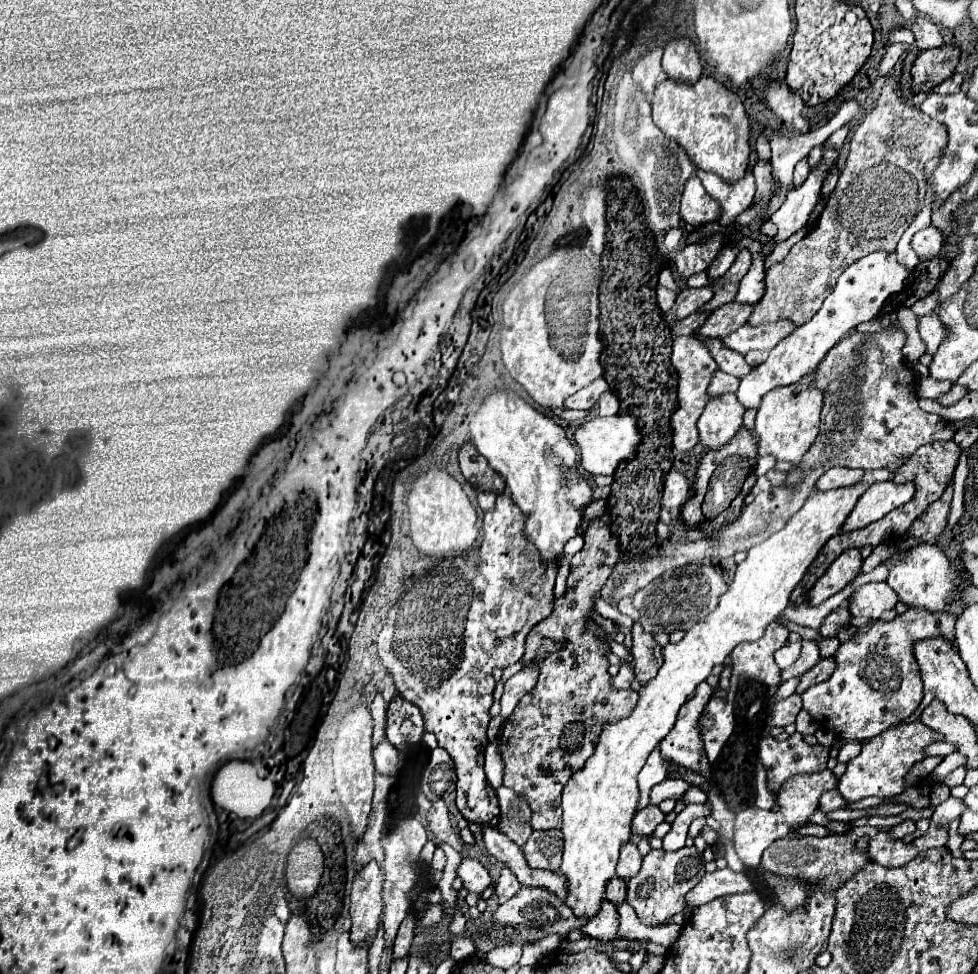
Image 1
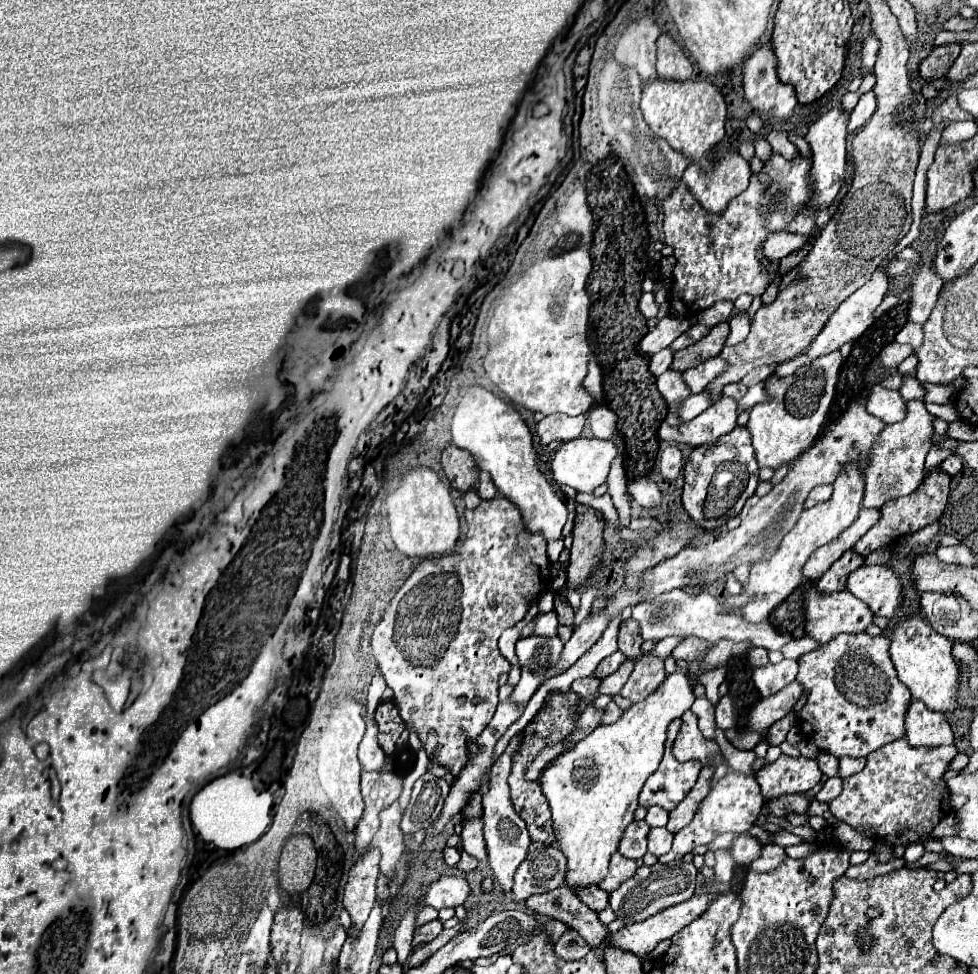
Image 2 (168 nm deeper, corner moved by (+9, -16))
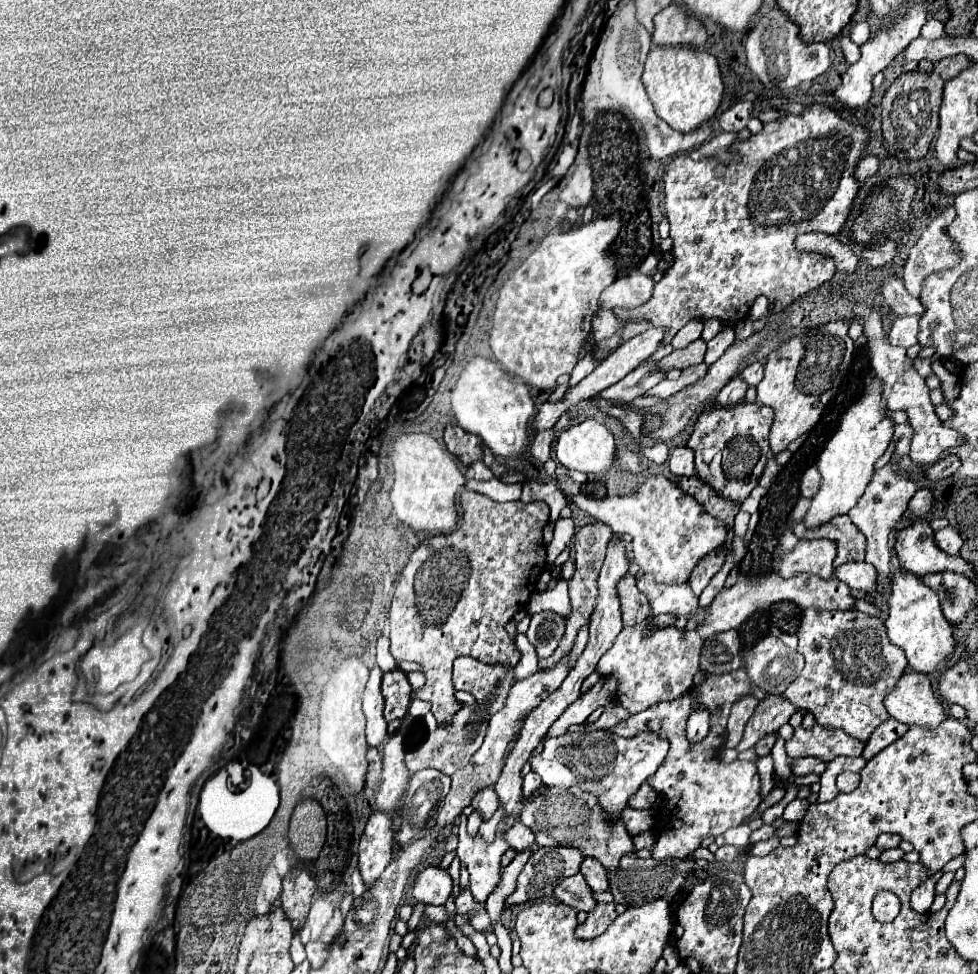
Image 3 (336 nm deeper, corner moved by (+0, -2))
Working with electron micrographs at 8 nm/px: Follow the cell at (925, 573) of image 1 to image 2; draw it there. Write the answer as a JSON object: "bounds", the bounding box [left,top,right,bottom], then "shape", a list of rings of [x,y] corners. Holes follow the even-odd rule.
{"bounds":[847,566,903,618],"shape":[[[861,566],[849,576],[847,590],[861,598],[877,616],[895,618],[903,606],[903,586],[889,566]]]}

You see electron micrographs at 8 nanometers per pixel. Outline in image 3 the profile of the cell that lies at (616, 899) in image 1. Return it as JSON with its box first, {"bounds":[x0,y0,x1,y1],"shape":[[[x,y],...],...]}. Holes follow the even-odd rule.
{"bounds":[580,858,608,892],"shape":[[[584,858],[580,864],[580,872],[586,878],[588,886],[596,892],[596,890],[608,890],[608,872],[604,870],[602,864],[598,864],[598,860],[594,858]]]}

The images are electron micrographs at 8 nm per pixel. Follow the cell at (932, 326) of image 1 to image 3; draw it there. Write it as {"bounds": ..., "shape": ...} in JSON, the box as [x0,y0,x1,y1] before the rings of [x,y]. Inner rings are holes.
{"bounds":[882,276,924,316],"shape":[[[886,276],[882,282],[882,296],[886,304],[892,308],[894,314],[898,316],[908,316],[908,314],[924,314],[922,312],[922,302],[914,296],[910,296],[902,284],[902,278],[896,276]]]}

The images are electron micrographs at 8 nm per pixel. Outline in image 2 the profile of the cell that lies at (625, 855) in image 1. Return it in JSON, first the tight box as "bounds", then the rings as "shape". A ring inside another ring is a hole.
{"bounds":[599,852,637,892],"shape":[[[619,852],[613,854],[611,858],[611,866],[609,866],[609,874],[607,878],[599,884],[599,888],[603,888],[605,892],[613,892],[617,890],[625,880],[629,880],[633,874],[635,874],[637,866],[635,866],[635,860],[629,860],[625,856],[621,856]]]}

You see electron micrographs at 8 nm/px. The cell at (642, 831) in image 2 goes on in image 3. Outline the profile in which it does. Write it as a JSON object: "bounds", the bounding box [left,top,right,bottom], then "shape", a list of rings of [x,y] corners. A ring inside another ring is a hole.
{"bounds":[620,808,654,836],"shape":[[[624,808],[620,812],[620,818],[626,824],[630,836],[636,836],[636,834],[642,834],[646,830],[652,830],[652,826],[654,826],[654,818],[652,818],[652,812],[650,810]]]}

